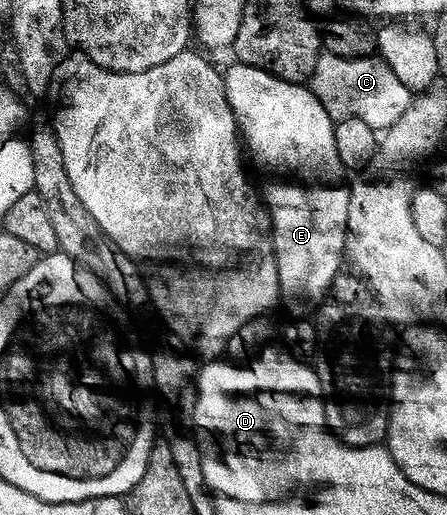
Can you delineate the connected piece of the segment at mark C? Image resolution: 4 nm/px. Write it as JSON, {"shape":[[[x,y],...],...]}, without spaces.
{"shape":[[[321,53],[319,60],[316,62],[315,81],[320,81],[320,86],[332,98],[344,102],[345,111],[351,112],[355,117],[366,120],[378,132],[387,131],[392,125],[400,119],[408,103],[412,101],[413,91],[407,90],[406,87],[390,72],[390,68],[385,64],[383,58],[379,56],[369,56],[367,58],[343,58],[337,54]]]}

